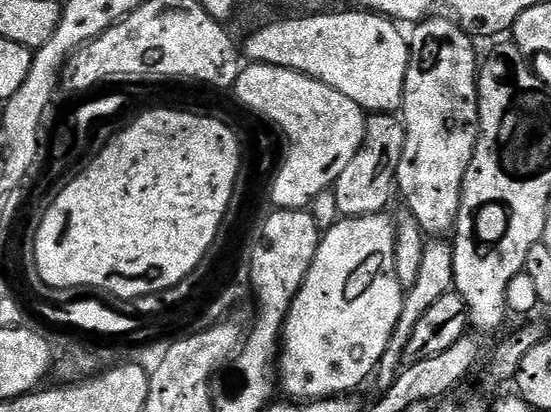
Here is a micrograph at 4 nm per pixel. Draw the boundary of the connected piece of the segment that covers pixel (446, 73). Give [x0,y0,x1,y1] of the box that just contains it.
[396,17,480,237]

